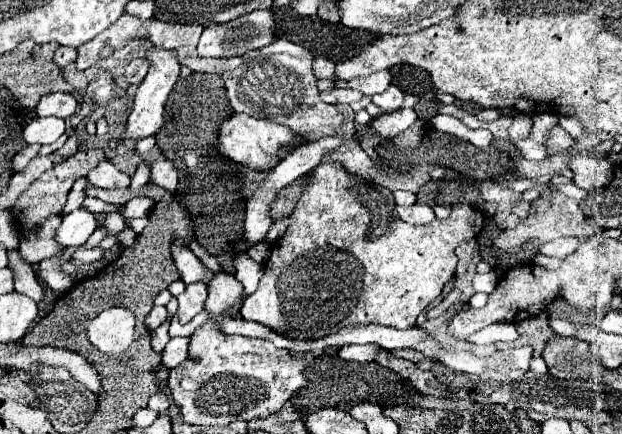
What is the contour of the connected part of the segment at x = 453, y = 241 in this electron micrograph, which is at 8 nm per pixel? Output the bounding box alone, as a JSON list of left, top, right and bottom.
[240,161,484,339]

